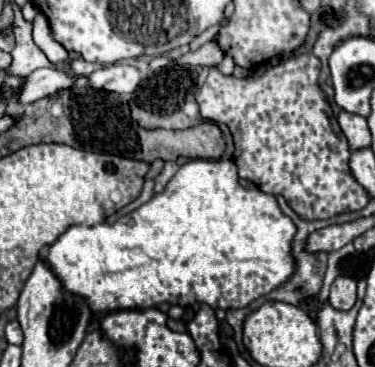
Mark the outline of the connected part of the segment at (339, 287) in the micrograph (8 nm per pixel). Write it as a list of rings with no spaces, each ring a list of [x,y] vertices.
[[[337,277],[331,285],[329,303],[337,311],[349,311],[357,301],[357,281],[351,277]]]

